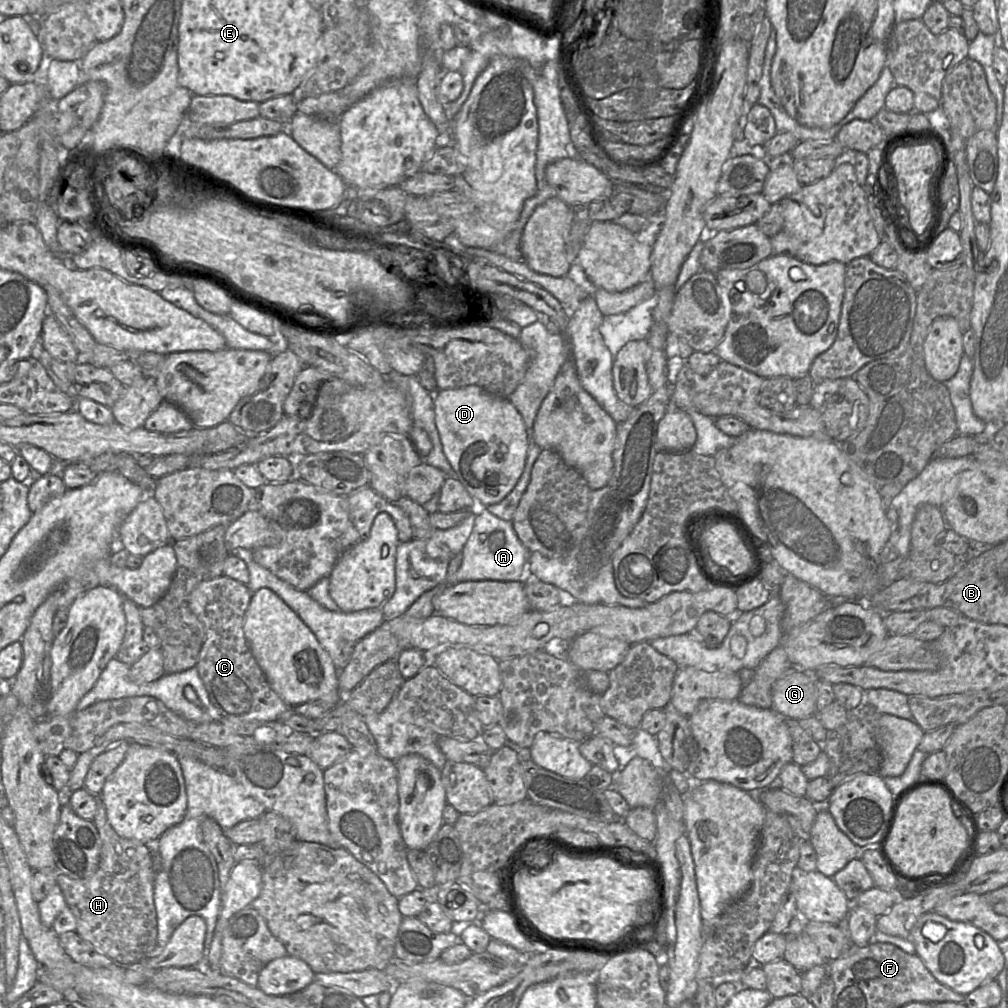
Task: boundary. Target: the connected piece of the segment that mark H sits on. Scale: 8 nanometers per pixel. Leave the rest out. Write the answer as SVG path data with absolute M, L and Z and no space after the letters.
M99 800L93 822L101 840L97 871L89 878L76 880L58 874L57 886L76 918L76 933L94 949L121 966L139 965L157 949L157 920L154 906L153 847L122 838L110 825Z

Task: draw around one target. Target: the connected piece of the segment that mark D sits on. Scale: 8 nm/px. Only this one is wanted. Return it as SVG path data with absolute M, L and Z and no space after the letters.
M468 385L439 391L435 414L444 454L477 506L487 507L503 500L517 484L528 451L527 429L515 406L508 398Z

